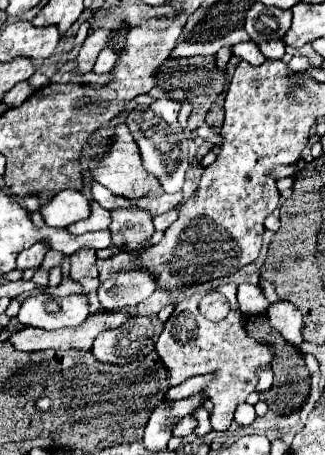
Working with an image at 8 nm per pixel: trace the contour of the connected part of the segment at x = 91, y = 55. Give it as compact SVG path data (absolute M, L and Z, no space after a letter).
M106 29L94 31L94 33L90 33L90 35L86 37L86 41L84 41L84 45L80 47L78 57L76 57L76 67L74 67L76 73L88 73L88 71L92 71L94 61L96 61L96 57L98 57L98 53L102 51L102 47L106 45L108 37L110 37L110 31L106 31Z

